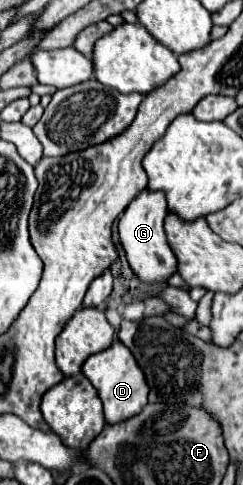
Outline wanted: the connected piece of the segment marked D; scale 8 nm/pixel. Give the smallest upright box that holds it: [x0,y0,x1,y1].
[82,341,148,423]

